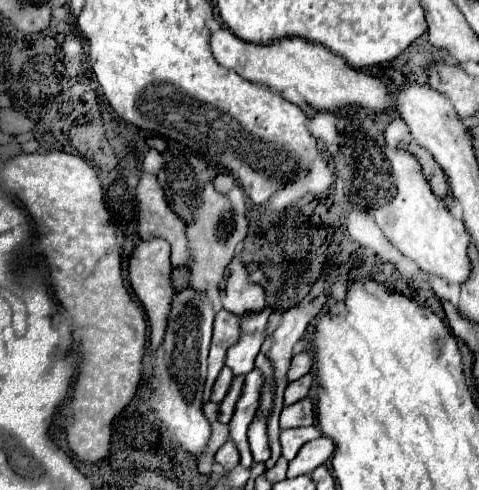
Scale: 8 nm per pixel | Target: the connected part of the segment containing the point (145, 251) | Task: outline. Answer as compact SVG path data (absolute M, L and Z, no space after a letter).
M150 238L150 240L140 240L130 256L128 262L128 280L142 302L148 324L150 324L150 346L156 348L162 342L162 332L166 332L166 312L170 312L170 300L174 296L174 288L170 282L172 274L172 264L170 264L170 244L166 244L164 238Z

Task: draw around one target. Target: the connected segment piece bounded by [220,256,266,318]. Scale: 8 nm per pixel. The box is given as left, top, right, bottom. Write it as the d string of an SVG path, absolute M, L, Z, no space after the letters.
M238 256L230 264L226 282L230 282L230 286L220 288L220 302L224 310L242 318L248 314L256 314L266 306L264 290L256 284L246 282L246 270L240 264Z

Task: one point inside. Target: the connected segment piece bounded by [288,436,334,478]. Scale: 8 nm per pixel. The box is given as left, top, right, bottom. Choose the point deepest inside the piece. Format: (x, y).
(312, 455)

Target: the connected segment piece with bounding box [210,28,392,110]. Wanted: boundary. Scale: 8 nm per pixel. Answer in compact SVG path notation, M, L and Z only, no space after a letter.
M220 28L210 34L210 48L218 64L238 72L242 78L266 84L274 92L294 88L316 110L330 110L346 104L360 104L370 110L384 110L392 104L388 88L378 78L366 76L346 64L338 54L322 48L320 44L300 40L298 36L274 40L270 44L250 44L238 40L228 28Z

